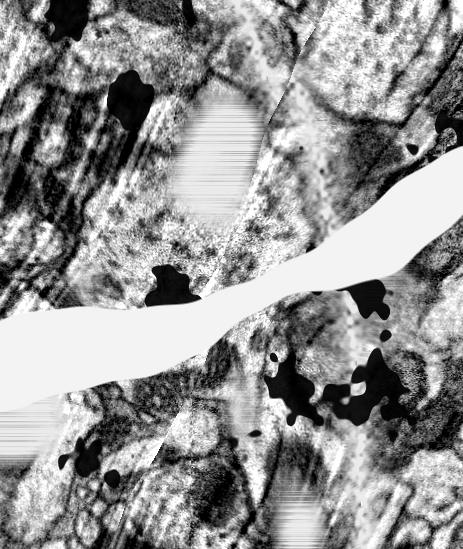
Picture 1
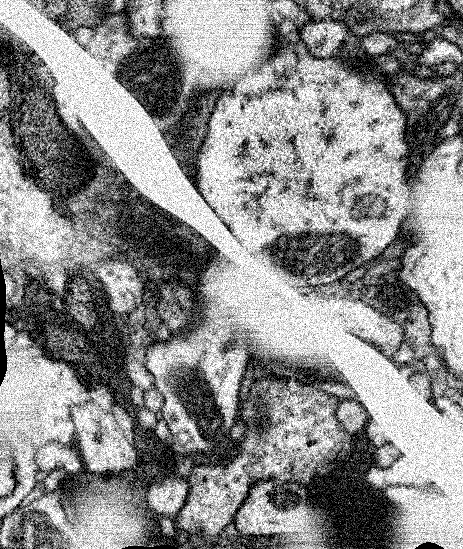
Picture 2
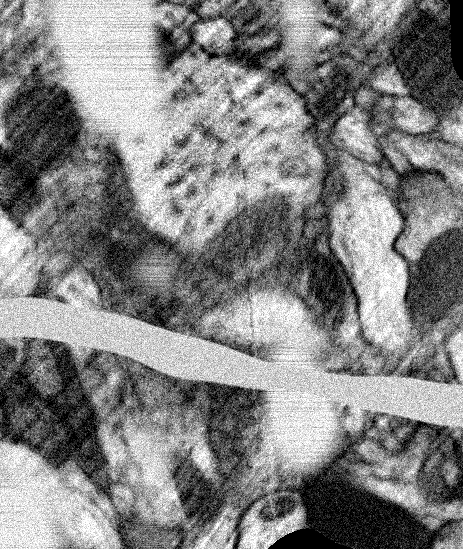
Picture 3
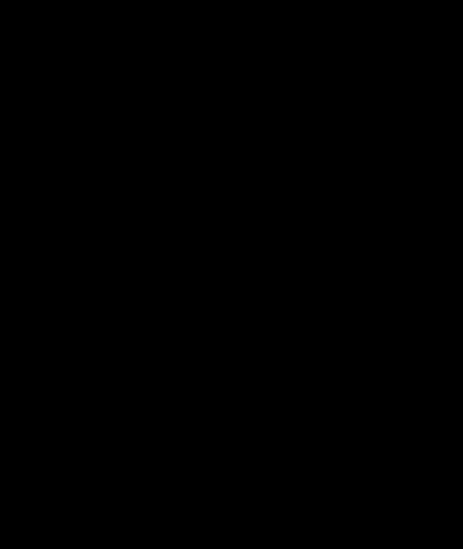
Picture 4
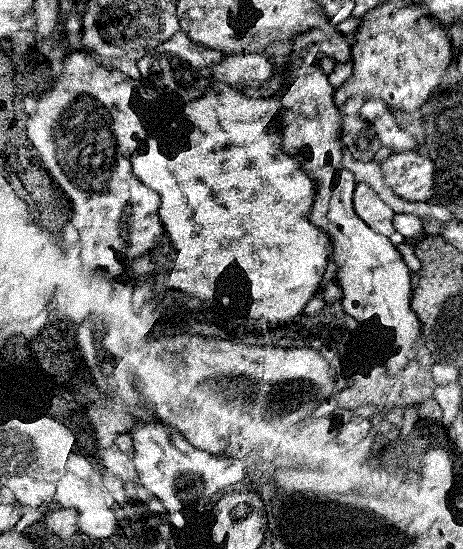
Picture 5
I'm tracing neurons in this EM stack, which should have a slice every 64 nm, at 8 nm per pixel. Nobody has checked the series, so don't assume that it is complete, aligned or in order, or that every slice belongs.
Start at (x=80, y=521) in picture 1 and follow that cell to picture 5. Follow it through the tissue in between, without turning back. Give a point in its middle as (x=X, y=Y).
(x=355, y=431)

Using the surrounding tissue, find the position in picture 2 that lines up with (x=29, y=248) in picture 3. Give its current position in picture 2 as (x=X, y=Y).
(x=68, y=236)

